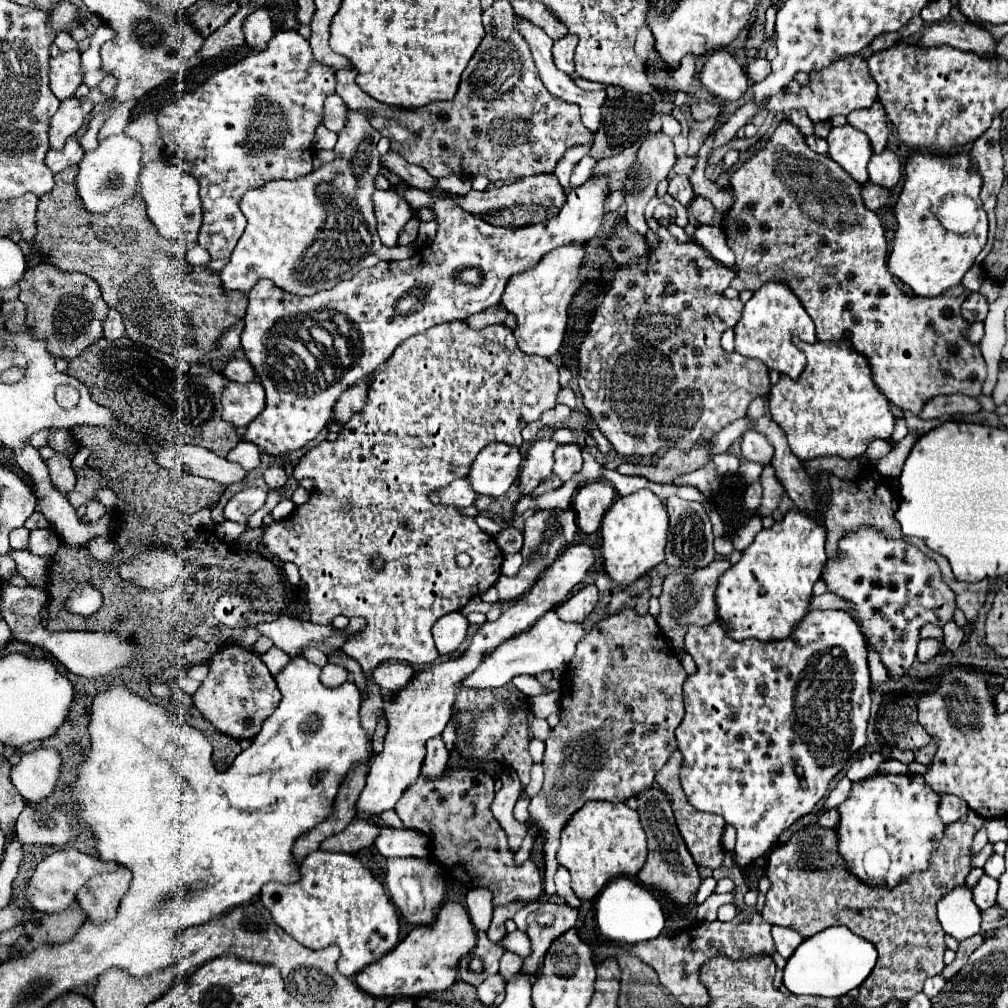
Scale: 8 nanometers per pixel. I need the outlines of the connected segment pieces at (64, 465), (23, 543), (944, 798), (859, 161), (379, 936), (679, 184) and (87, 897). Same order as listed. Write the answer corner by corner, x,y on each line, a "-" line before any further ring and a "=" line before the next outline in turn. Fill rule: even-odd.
57,452
53,458
45,460
45,464
49,468
51,482
59,488
59,491
63,492
63,495
71,492
76,485
76,476
71,470
71,458
65,452
-
65,480
69,482
65,484
=
25,526
10,533
10,544
15,550
24,550
29,544
29,530
=
941,794
939,798
941,800
937,804
937,814
943,820
943,824
951,824
951,822
957,822
967,816
969,806
965,804
965,800
961,800
953,794
=
833,126
827,136
829,142
829,156
857,182
865,184
869,180
867,164
873,156
873,148
869,138
855,130
853,126
=
315,850
301,864
301,878
293,884
265,884
261,890
261,902
271,912
273,920
291,934
305,948
321,950
331,944
341,948
339,972
345,976
355,976
369,964
381,960
399,944
399,916
389,900
385,888
373,878
373,874
353,856
353,854
337,854
=
673,176
669,180
669,194
679,200
683,206
687,206
691,200
693,200
693,186
691,186
691,180
687,176
=
121,866
113,872
93,876
77,894
77,902
87,914
87,920
105,922
117,914
121,896
127,892
131,872

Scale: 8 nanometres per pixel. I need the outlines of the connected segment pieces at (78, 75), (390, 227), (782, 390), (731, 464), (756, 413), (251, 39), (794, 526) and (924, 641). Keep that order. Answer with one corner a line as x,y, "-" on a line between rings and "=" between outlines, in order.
77,50
61,52
57,58
51,58
51,90
59,100
73,98
75,90
83,84
83,68
81,54
=
377,190
373,194
375,200
375,216
377,216
377,232
381,236
381,242
389,248
397,246
399,232
403,226
411,220
413,210
411,206
397,196
395,192
381,192
=
801,342
799,348
807,354
807,368
799,380
781,376
769,392
771,416
785,430
791,452
799,460
821,456
841,456
849,460
863,456
867,444
875,438
887,440
893,432
895,418
887,398
871,380
867,360
845,342
=
725,452
725,454
717,454
713,456
713,462
715,462
715,468
719,474
737,474
741,462
737,456
=
759,396
757,400
753,400
751,406
749,406
749,410
747,410
747,416
753,418
753,420
761,418
765,414
765,402
767,402
767,396
=
267,6
255,8
243,22
245,30
245,40
251,48
265,48
265,44
271,40
273,32
273,20
271,20
271,10
=
791,510
783,522
761,530
753,544
743,550
741,560
717,584
717,618
725,624
729,638
737,642
747,638
759,642
789,638
793,628
811,610
813,586
821,578
821,570
827,564
825,558
825,528
807,512
=
921,638
917,656
921,656
921,660
927,662
927,660
931,660
939,652
941,646
943,646
943,640
939,640
939,638

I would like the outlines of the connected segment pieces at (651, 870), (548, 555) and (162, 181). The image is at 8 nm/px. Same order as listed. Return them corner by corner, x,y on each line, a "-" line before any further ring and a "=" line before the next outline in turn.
653,784
651,788
645,788
645,792
641,792
637,796
637,804
639,804
637,812
639,812
643,830
647,834
647,844
649,844
647,862
641,868
641,872
637,874
637,878
641,878
641,882
649,884
651,888
663,890
673,902
685,906
691,902
691,894
695,894
699,890
701,878
697,874
697,864
693,862
693,856
689,854
689,850
683,842
683,836
677,830
671,802
667,800
667,794
659,786
=
569,508
569,510
537,510
533,516
529,516
525,520
525,530
523,530
525,542
523,542
523,548
521,548
521,554
523,554
521,570
513,578
501,576
497,580
495,590
499,594
499,600
501,602
505,602
505,600
511,602
511,600
517,600
517,598
525,596
535,586
539,574
543,574
557,560
557,556
573,544
575,534
577,534
577,522
575,522
573,508
=
159,158
155,162
143,164
141,176
141,196
147,204
147,216
155,224
157,232
167,240
185,240
195,242
201,222
203,222
203,204
199,196
199,182
183,172
181,168
169,164
167,160

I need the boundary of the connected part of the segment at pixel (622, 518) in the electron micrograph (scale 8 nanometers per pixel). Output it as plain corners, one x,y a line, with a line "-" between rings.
637,490
629,496
617,498
601,522
601,554
605,558
605,572
621,586
635,582
665,560
667,532
667,508
651,490

